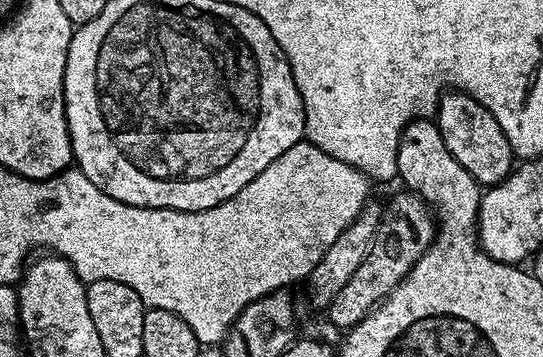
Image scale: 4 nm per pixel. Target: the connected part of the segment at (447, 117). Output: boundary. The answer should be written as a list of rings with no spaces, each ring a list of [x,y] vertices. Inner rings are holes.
[[[448,90],[440,98],[434,119],[442,134],[442,142],[446,142],[446,150],[454,154],[456,161],[476,179],[477,184],[500,184],[508,177],[514,167],[514,153],[506,134],[502,134],[502,126],[498,126],[494,114],[490,114],[486,106],[465,92]]]

